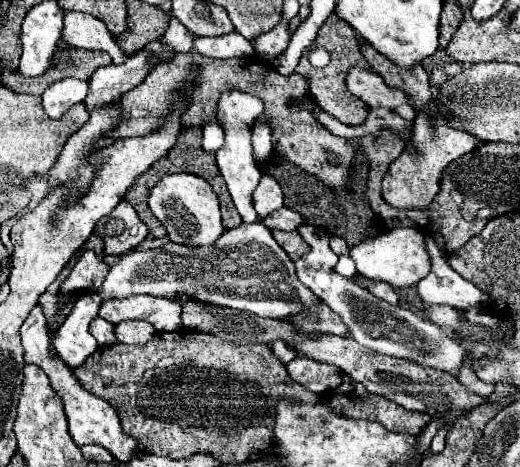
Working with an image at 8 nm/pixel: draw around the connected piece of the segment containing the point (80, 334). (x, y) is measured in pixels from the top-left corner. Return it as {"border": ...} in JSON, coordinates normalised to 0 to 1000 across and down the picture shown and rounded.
{"border":[[[190,630],[152,634],[137,672],[121,690],[121,698],[110,707],[102,741],[110,749],[110,762],[137,792],[156,784],[163,767],[187,749],[187,728],[171,711],[171,690],[187,677],[190,655],[194,655]]]}

